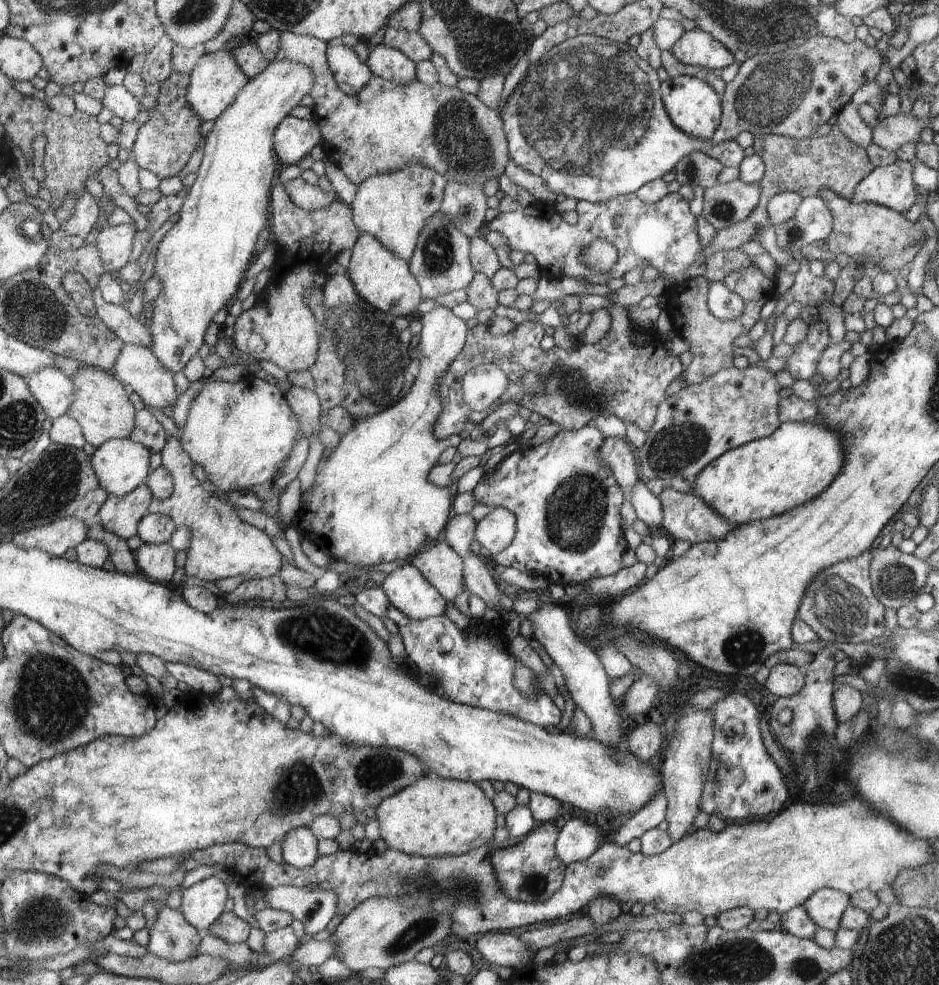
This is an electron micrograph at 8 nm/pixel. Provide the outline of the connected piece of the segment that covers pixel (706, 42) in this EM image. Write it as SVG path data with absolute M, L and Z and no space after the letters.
M698 27L685 30L669 49L680 62L698 65L715 73L730 66L735 59L723 43Z

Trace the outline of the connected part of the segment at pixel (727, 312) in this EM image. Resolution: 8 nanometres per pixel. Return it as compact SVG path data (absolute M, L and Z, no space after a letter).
M708 281L709 311L720 320L734 320L744 310L744 299L730 292L721 281Z

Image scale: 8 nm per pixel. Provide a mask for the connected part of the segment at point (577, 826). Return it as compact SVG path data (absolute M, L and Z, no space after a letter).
M571 818L559 830L555 851L567 866L583 861L596 852L600 846L600 832L580 818Z

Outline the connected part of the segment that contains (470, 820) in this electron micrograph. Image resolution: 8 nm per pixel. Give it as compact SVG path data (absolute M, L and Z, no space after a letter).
M426 774L376 808L380 836L388 847L409 855L459 855L490 842L496 830L496 809L472 781L444 780Z

